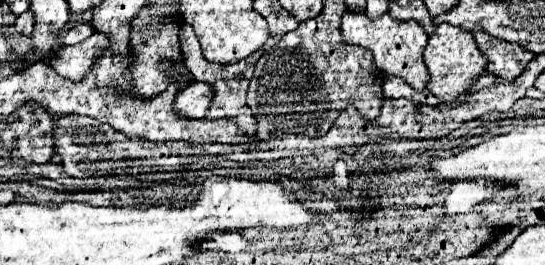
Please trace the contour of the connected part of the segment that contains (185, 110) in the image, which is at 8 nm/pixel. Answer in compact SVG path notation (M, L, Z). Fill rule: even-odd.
M192 81L186 89L182 89L176 95L174 113L184 119L202 119L210 103L212 103L212 95L208 93L208 85L200 85L198 81Z

